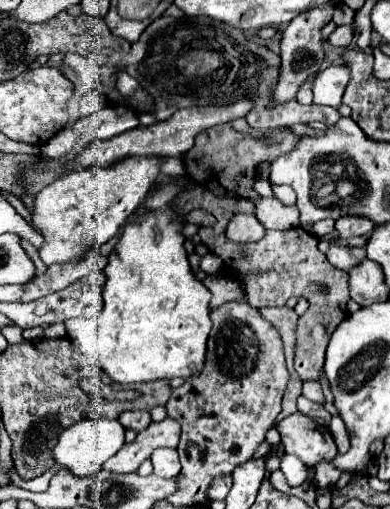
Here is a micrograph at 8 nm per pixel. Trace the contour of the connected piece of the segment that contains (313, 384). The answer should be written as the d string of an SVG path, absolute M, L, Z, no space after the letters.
M303 381L303 395L315 403L323 403L323 391L321 391L321 385L317 381Z

